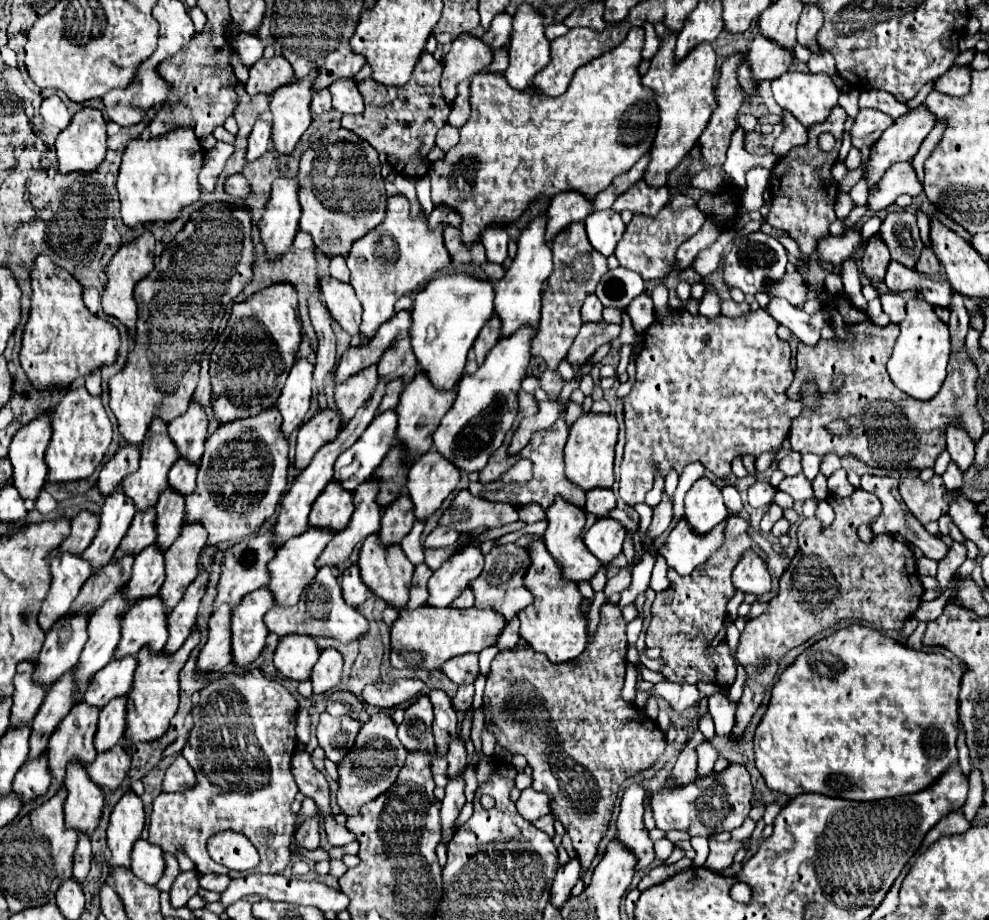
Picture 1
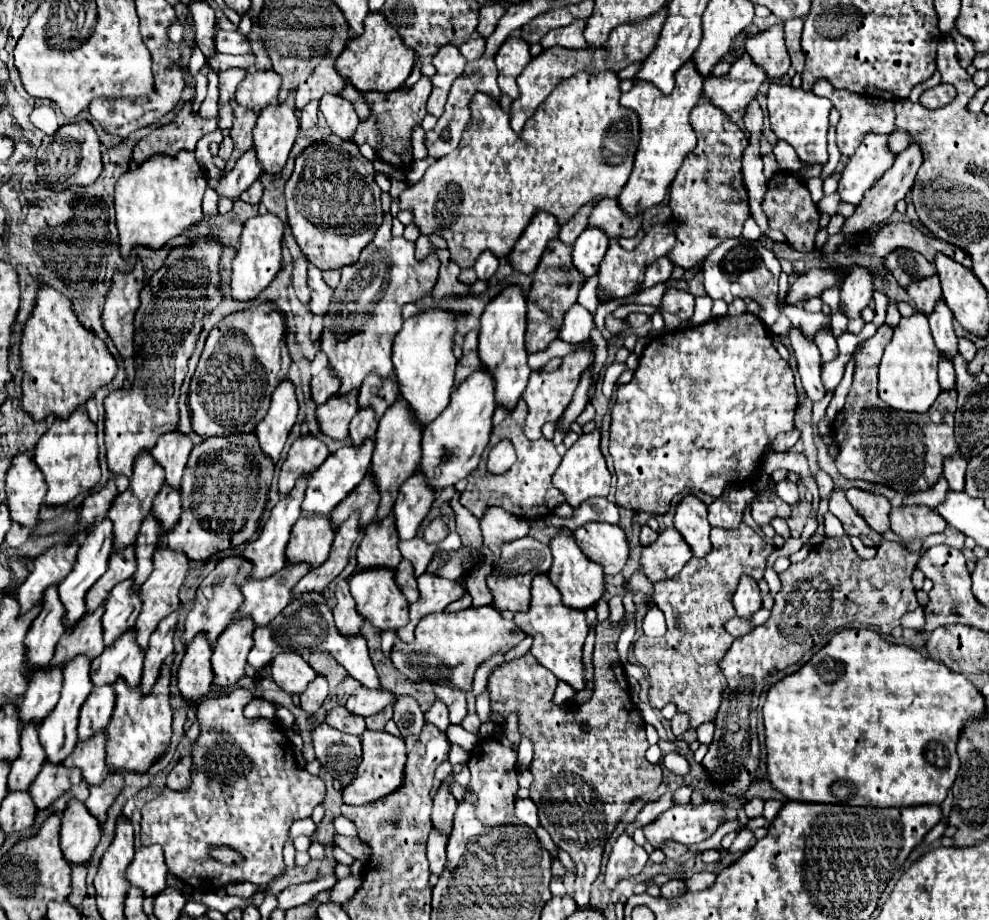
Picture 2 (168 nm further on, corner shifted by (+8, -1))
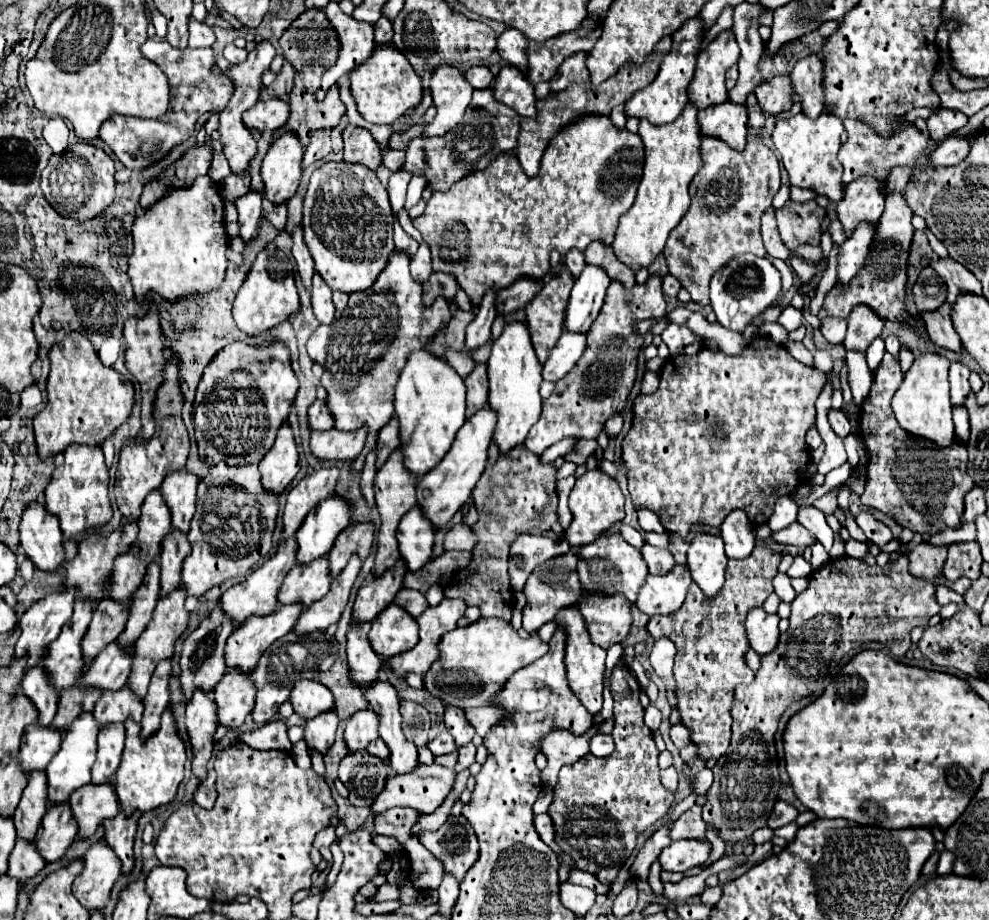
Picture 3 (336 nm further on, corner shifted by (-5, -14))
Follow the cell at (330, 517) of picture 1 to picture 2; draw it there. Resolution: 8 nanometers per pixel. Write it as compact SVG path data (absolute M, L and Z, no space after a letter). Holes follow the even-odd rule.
M328 515L322 517L300 517L292 527L292 537L286 549L286 561L308 563L310 567L318 567L328 559L330 547L334 541L334 531L330 527Z

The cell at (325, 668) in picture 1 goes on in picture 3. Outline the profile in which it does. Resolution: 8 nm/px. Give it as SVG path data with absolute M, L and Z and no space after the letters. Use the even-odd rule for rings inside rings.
M327 710L323 714L317 714L305 724L305 736L303 740L307 742L309 748L317 748L319 752L327 752L331 744L335 742L335 730L337 730L337 714L335 710Z

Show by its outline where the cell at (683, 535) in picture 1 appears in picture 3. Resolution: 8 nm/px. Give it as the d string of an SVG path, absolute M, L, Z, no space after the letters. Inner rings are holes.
M675 564L667 574L649 574L635 604L647 616L671 614L681 608L691 582L693 578L687 564Z

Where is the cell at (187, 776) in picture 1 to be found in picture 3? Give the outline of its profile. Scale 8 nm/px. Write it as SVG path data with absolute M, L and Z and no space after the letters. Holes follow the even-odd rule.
M209 770L205 782L201 782L193 794L193 802L199 804L201 808L213 808L215 804L215 798L217 798L217 792L215 792L215 772Z

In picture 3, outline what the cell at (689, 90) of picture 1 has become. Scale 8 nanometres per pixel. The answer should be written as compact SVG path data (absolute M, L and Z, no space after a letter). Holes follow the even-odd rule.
M687 102L683 114L671 122L655 126L647 118L639 122L639 136L645 144L645 166L643 178L639 182L635 204L629 212L621 216L613 250L621 262L639 270L641 266L649 266L655 256L663 250L669 232L679 224L689 208L689 184L693 176L703 168L701 158L701 126L697 120L697 106Z

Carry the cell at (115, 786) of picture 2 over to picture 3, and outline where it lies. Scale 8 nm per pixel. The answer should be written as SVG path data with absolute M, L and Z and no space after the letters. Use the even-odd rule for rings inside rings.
M119 812L115 818L105 820L105 842L115 850L123 864L123 872L129 872L133 868L133 838L135 828L141 812L133 812L131 816Z

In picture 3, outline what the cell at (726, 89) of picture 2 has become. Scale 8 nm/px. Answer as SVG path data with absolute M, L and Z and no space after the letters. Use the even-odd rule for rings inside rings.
M731 100L709 106L699 112L701 132L717 136L723 142L729 142L733 150L743 150L747 144L747 104L735 104Z

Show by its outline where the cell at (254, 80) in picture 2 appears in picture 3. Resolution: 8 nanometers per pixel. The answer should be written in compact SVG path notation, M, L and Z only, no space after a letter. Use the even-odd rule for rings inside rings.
M261 98L257 100L257 104L253 108L249 108L243 114L243 122L247 128L255 128L255 130L277 130L281 126L285 126L287 118L289 118L289 104L281 98Z

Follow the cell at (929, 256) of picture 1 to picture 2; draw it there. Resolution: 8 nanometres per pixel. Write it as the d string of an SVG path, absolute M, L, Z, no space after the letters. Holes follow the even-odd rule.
M934 275L934 277L928 277L928 279L924 279L924 281L918 281L916 285L912 283L912 285L908 287L908 295L912 297L914 305L916 305L920 311L924 311L926 315L934 313L936 303L942 299L942 291L940 291L940 281L938 281L938 277Z

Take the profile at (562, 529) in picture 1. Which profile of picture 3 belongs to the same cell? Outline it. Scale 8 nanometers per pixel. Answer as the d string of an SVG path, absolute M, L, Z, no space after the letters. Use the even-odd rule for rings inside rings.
M581 592L577 608L583 614L591 640L597 646L607 650L611 644L621 644L629 634L631 608L623 594L607 596Z

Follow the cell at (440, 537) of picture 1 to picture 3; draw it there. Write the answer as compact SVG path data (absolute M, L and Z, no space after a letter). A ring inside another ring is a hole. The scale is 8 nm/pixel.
M455 524L445 534L445 550L473 550L475 538L471 534L471 528L465 524Z

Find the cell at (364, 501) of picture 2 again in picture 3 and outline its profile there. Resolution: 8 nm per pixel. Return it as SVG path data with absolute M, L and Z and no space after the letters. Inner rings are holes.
M355 522L349 528L345 528L333 548L329 550L329 562L331 562L331 574L337 576L351 554L357 554L361 560L367 558L371 544L373 544L373 536L375 536L375 524L373 522Z

